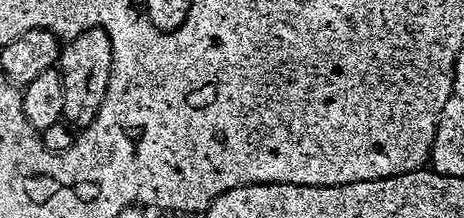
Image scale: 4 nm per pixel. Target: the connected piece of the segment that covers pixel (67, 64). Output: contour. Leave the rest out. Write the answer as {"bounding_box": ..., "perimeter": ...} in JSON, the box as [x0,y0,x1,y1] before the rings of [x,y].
{"bounding_box":[58,27,113,129],"perimeter":[[[102,27],[88,28],[80,35],[67,40],[61,46],[58,68],[63,76],[63,120],[78,129],[84,128],[97,117],[109,79],[112,77],[113,47],[108,30]]]}

